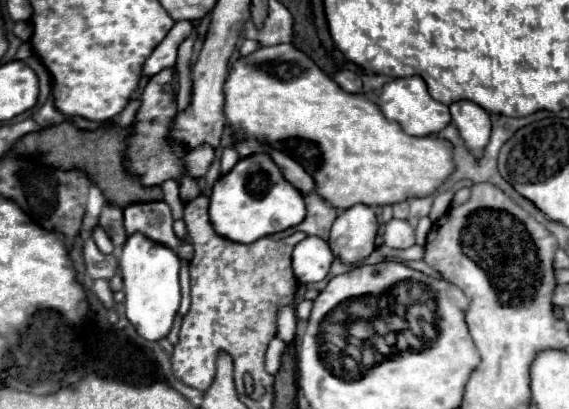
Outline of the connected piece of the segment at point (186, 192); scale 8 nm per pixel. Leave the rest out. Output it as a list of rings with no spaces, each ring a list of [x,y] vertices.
[[[181,178],[181,200],[183,202],[189,202],[193,198],[197,198],[199,194],[199,186],[197,186],[197,180],[193,178]]]

